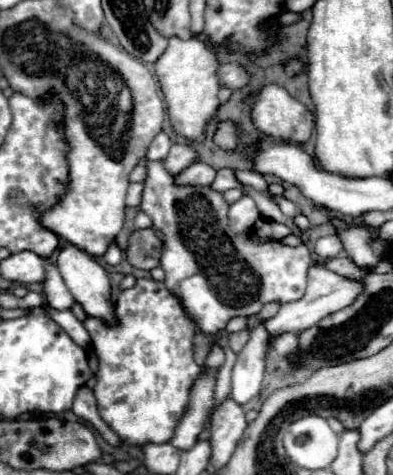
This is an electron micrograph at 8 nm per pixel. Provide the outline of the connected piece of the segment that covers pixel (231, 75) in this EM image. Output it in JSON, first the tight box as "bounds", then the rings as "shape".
{"bounds":[217,63,249,89],"shape":[[[237,63],[221,65],[221,69],[217,71],[217,77],[219,77],[219,85],[229,89],[241,89],[243,85],[249,83],[249,73],[241,69]]]}

